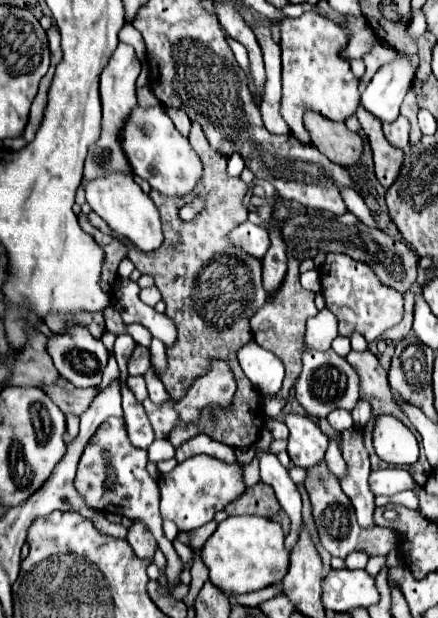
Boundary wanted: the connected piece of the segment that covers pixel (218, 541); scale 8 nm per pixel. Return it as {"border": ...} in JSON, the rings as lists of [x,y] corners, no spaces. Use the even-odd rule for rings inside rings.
{"border":[[[256,515],[228,517],[222,521],[202,547],[200,557],[210,571],[212,585],[226,595],[242,595],[280,583],[288,569],[288,553],[284,549],[284,533],[280,523]]]}

